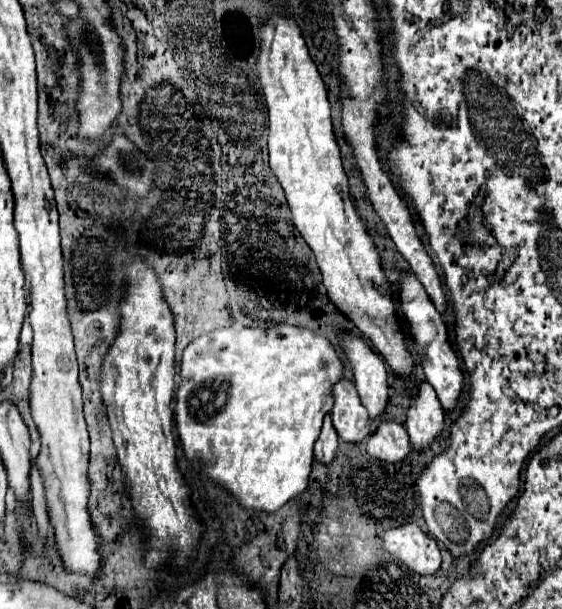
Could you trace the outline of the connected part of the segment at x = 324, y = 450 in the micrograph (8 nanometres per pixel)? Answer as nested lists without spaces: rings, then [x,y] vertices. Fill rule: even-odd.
[[[331,415],[325,417],[323,421],[323,429],[321,429],[321,435],[315,443],[315,459],[321,463],[321,465],[329,465],[337,453],[337,443],[339,443],[339,437],[333,429],[333,423],[331,423]]]

